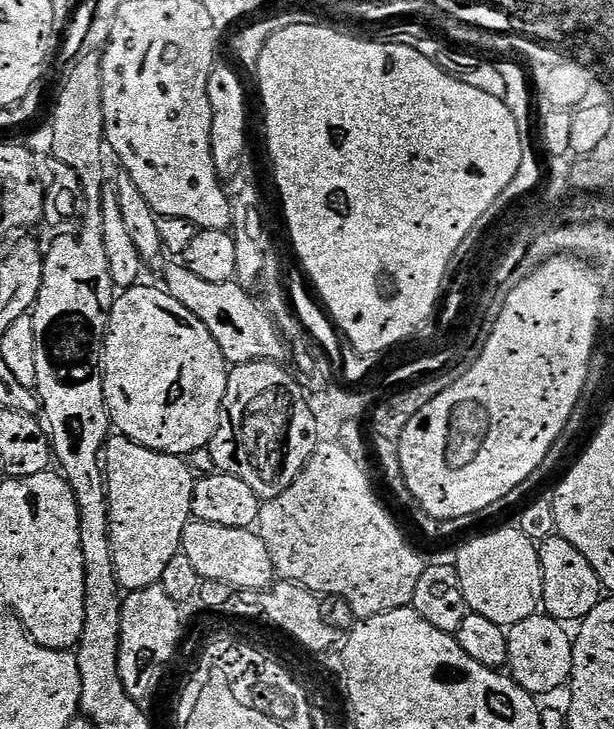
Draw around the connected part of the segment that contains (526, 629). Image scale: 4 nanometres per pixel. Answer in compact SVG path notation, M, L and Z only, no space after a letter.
M537 614L522 618L522 622L507 629L507 671L516 684L522 686L522 690L526 690L531 696L543 698L571 681L573 637L564 628L567 627L552 616Z

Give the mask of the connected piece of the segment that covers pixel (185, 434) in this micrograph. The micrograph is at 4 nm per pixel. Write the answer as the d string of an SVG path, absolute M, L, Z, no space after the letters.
M141 282L135 288L123 289L112 302L108 337L104 340L104 397L108 415L115 431L129 436L135 444L187 458L212 443L220 425L230 365L198 314L186 310L163 287L147 288L146 284Z

